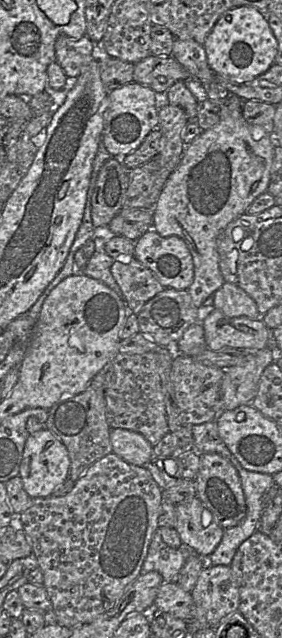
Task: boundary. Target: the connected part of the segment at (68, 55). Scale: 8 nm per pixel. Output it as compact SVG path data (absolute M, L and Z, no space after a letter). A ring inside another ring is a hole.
M60 35L55 42L55 61L62 67L69 78L77 78L84 67L93 60L93 42L87 35L73 40Z

